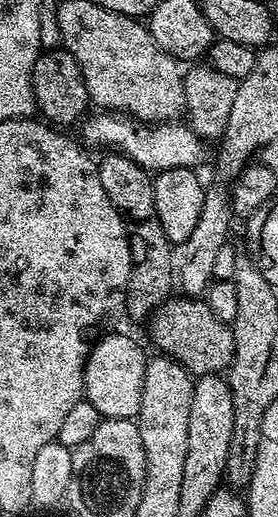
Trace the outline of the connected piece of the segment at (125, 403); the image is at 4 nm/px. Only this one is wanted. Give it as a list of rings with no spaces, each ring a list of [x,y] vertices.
[[[106,334],[92,345],[87,363],[83,365],[83,397],[97,408],[100,419],[138,419],[148,355],[143,355],[142,348],[129,335]]]

